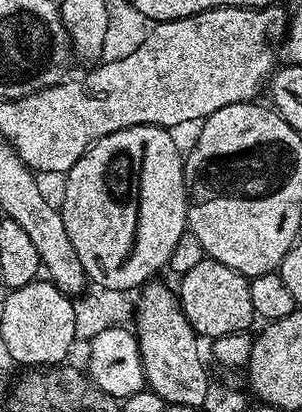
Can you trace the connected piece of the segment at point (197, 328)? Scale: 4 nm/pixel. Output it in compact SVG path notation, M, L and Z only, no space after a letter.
M207 257L200 261L200 265L188 269L188 273L181 275L177 282L176 294L179 305L198 337L207 335L207 340L213 341L228 333L251 330L250 322L255 322L256 316L252 309L250 279L247 276Z

